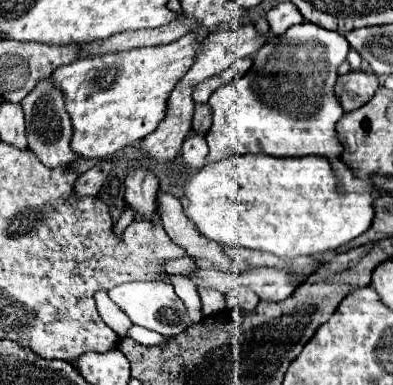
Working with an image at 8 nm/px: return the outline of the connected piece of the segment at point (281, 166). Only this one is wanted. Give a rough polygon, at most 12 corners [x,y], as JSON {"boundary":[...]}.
{"boundary":[[233,155],[183,183],[221,245],[321,255],[365,233],[371,193],[325,157]]}

